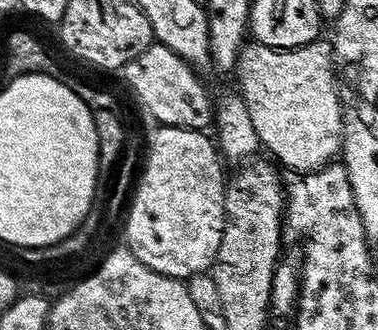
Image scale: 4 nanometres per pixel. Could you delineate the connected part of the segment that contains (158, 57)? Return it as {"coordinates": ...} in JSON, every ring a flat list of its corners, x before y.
{"coordinates":[[157,42,150,44,136,58,132,58,120,69,142,108,167,128,197,128,206,130,212,124,212,92,202,85,197,71,186,60,181,60,172,50]]}

